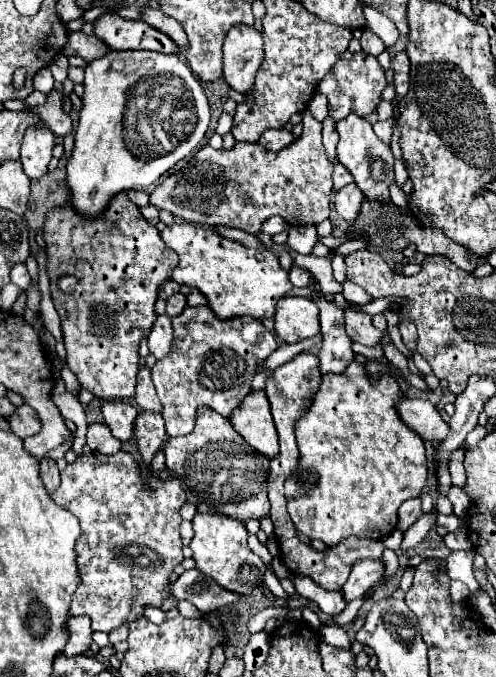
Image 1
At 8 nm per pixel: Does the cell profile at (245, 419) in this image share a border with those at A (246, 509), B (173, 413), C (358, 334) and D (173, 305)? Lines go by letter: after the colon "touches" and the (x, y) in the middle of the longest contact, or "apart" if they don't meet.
A: touches (246, 440)
B: touches (239, 404)
C: apart
D: apart

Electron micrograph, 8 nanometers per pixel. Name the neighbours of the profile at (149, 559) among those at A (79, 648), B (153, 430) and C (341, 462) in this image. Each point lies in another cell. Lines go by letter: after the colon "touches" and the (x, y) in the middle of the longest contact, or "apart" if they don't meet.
A: touches (88, 618)
B: touches (141, 468)
C: apart

